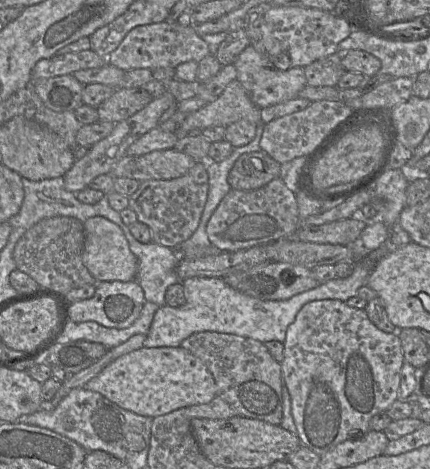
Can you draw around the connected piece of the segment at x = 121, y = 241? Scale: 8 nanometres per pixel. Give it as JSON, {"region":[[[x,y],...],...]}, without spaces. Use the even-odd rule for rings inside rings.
{"region":[[[105,217],[88,218],[84,223],[85,241],[82,262],[97,281],[135,280],[138,271],[137,257],[131,252],[122,229]]]}

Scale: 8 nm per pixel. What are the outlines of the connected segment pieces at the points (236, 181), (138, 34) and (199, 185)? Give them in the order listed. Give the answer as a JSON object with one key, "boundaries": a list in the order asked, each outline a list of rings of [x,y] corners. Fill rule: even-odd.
{"boundaries":[[[[261,151],[242,154],[228,174],[231,189],[250,191],[259,189],[280,177],[281,164]]],[[[164,21],[140,25],[130,30],[119,46],[109,54],[109,64],[124,71],[132,69],[176,68],[178,65],[195,61],[200,62],[211,55],[209,46],[197,31],[197,25],[185,26],[180,22]]],[[[197,162],[186,174],[170,180],[146,180],[140,182],[138,189],[130,195],[129,207],[136,213],[137,220],[151,230],[152,242],[171,249],[189,239],[199,226],[207,201],[209,177],[205,162]]]]}

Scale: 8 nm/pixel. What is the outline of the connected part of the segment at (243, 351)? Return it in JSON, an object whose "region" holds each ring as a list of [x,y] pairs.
{"region":[[[197,332],[180,345],[199,358],[212,374],[217,396],[227,402],[237,415],[279,425],[283,416],[282,369],[263,343],[243,336]]]}

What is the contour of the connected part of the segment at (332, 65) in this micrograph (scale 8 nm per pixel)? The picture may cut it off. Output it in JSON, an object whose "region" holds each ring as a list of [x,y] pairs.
{"region":[[[338,50],[337,53],[303,67],[307,84],[316,87],[336,87],[339,79],[345,72],[342,66],[343,53],[345,52]]]}

